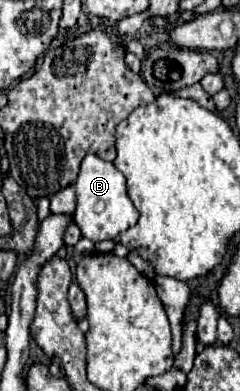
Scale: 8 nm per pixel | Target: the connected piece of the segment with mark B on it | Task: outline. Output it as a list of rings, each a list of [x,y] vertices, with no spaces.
[[[89,153],[81,161],[81,171],[75,181],[75,191],[77,191],[77,211],[73,215],[73,221],[81,229],[83,237],[91,239],[93,243],[105,241],[105,239],[115,239],[121,231],[125,231],[137,223],[139,213],[133,207],[131,199],[127,197],[125,177],[113,163]]]

